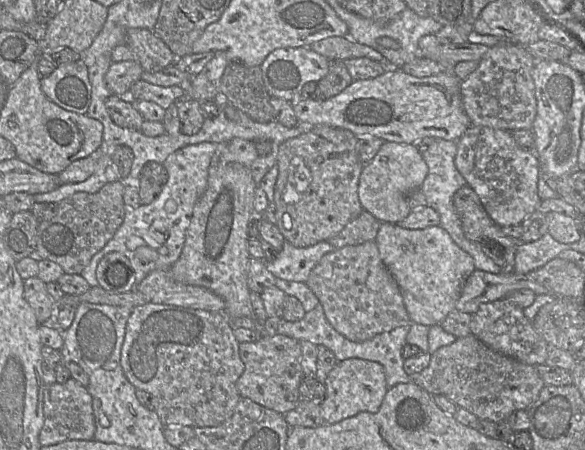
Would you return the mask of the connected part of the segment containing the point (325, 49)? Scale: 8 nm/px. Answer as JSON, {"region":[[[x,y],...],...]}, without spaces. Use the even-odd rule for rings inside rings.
{"region":[[[348,35],[345,37],[328,37],[313,43],[309,48],[328,60],[344,61],[351,58],[368,58],[379,62],[386,71],[397,71],[401,69],[393,65],[375,49],[354,42]]]}

